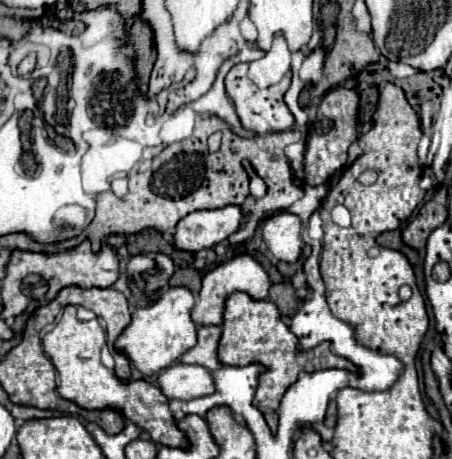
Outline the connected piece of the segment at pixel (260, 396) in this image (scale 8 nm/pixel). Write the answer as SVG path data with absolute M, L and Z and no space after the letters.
M236 291L226 299L222 337L218 341L218 359L226 365L262 363L266 367L254 395L254 405L262 409L272 431L276 431L276 425L278 425L280 399L286 393L286 389L298 379L300 371L312 373L328 367L352 369L352 363L348 363L344 357L338 357L330 351L330 343L320 343L310 351L300 351L296 335L282 323L276 305L266 299L252 299L248 293L242 293L242 291Z

